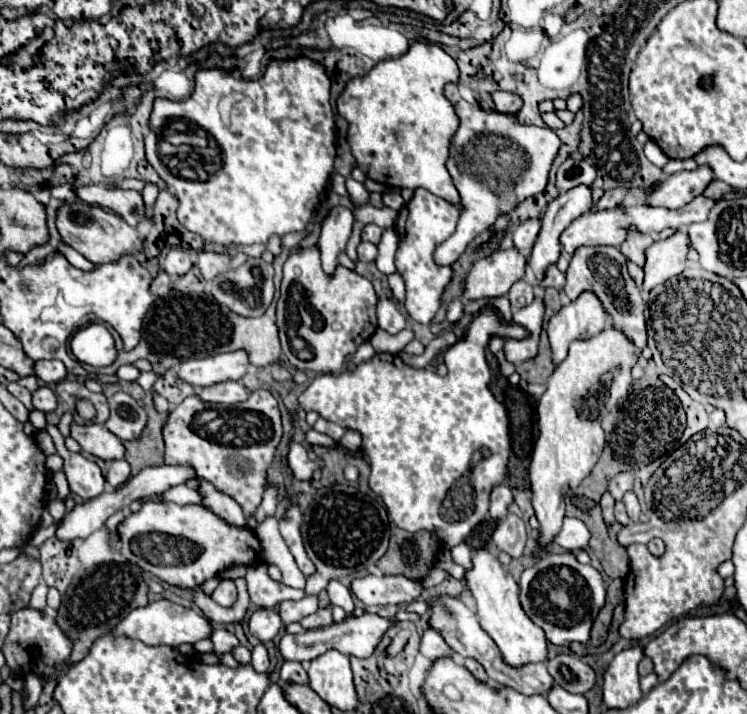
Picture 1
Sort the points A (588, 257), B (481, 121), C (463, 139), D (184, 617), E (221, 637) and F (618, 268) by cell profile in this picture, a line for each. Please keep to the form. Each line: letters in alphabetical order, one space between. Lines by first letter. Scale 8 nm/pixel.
A F
B C
D
E

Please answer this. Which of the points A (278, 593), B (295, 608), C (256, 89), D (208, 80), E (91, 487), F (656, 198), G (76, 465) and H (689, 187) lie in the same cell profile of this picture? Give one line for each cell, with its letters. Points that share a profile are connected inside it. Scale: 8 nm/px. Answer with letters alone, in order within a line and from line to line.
A
B
C D
E G
F H

